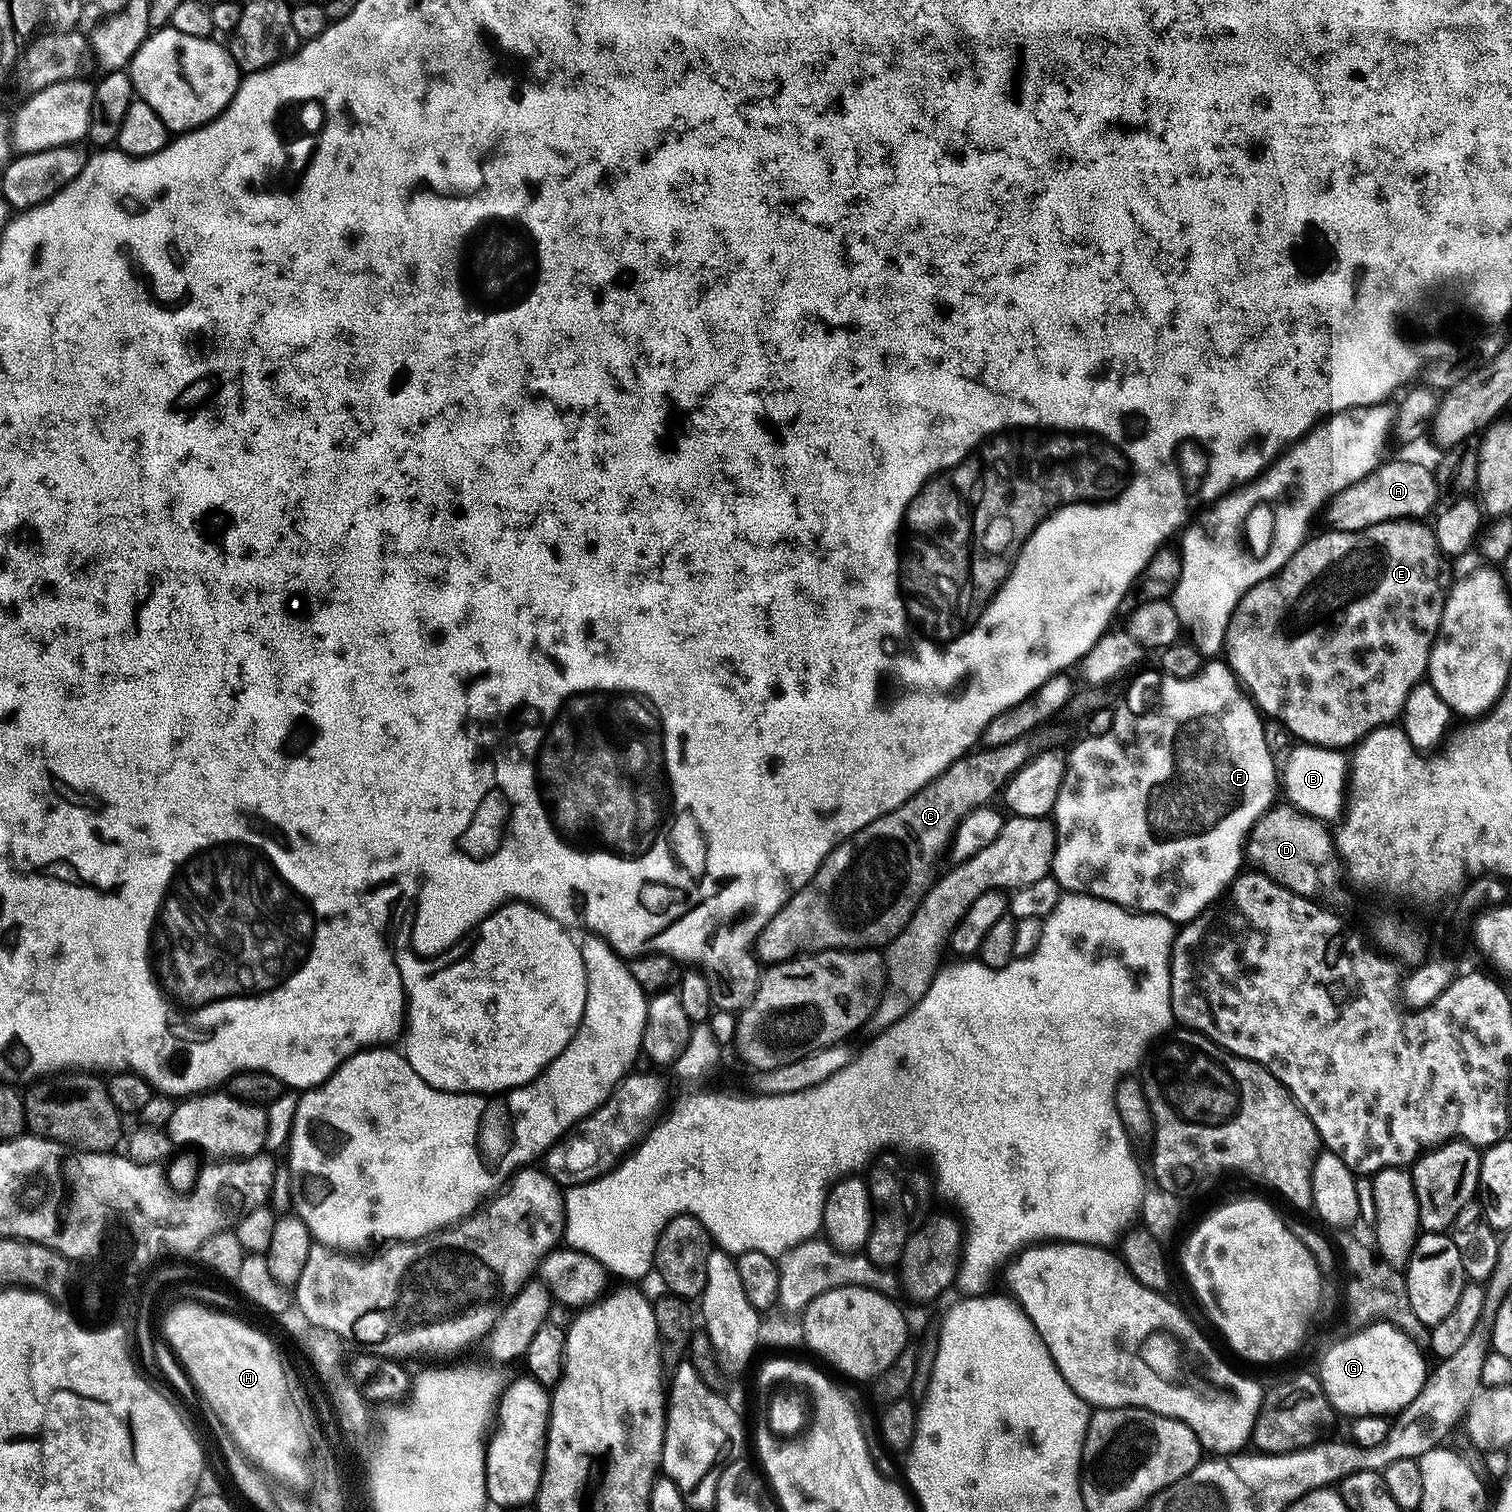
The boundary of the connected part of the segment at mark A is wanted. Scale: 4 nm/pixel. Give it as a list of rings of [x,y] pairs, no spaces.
[[[1390,460],[1337,494],[1338,522],[1335,531],[1360,532],[1363,528],[1385,524],[1388,520],[1424,518],[1435,506],[1436,480],[1431,470],[1412,460]]]

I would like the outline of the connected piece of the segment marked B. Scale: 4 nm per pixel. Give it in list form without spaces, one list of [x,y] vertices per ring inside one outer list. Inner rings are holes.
[[[1301,743],[1288,756],[1288,761],[1282,764],[1282,792],[1288,795],[1287,803],[1297,812],[1321,822],[1339,821],[1346,808],[1346,785],[1350,780],[1350,764],[1343,751],[1335,748],[1321,748],[1314,744]]]

